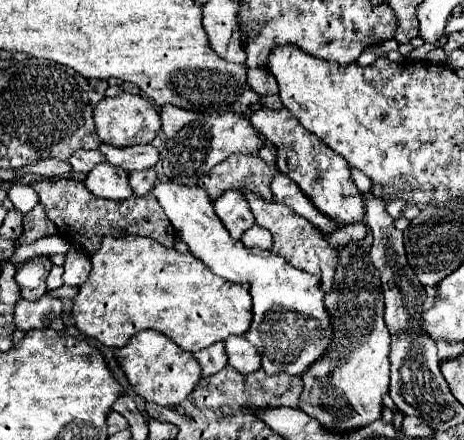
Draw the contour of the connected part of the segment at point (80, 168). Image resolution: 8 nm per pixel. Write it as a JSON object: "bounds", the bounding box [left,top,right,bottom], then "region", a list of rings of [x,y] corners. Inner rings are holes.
{"bounds":[70,150,104,174],"region":[[[76,150],[72,156],[70,156],[70,166],[74,172],[84,172],[88,174],[96,164],[104,162],[104,156],[100,150]]]}

